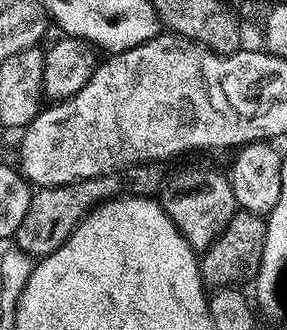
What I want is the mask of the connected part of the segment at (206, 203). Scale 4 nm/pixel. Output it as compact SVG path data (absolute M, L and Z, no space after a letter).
M181 165L169 178L164 178L159 189L159 200L163 211L175 223L175 227L187 239L187 243L195 251L204 251L219 239L219 235L227 227L239 211L235 191L231 191L231 183L224 172L208 169L205 165Z

